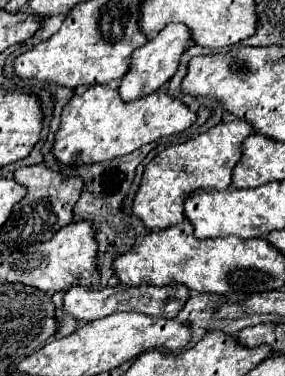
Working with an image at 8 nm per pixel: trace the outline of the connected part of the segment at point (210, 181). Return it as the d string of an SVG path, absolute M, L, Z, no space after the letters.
M232 120L218 124L184 144L164 148L144 170L140 190L132 206L136 216L142 218L144 226L150 230L164 230L180 224L184 220L184 202L192 192L200 188L226 190L230 186L232 170L242 156L242 142L252 132L250 122Z

